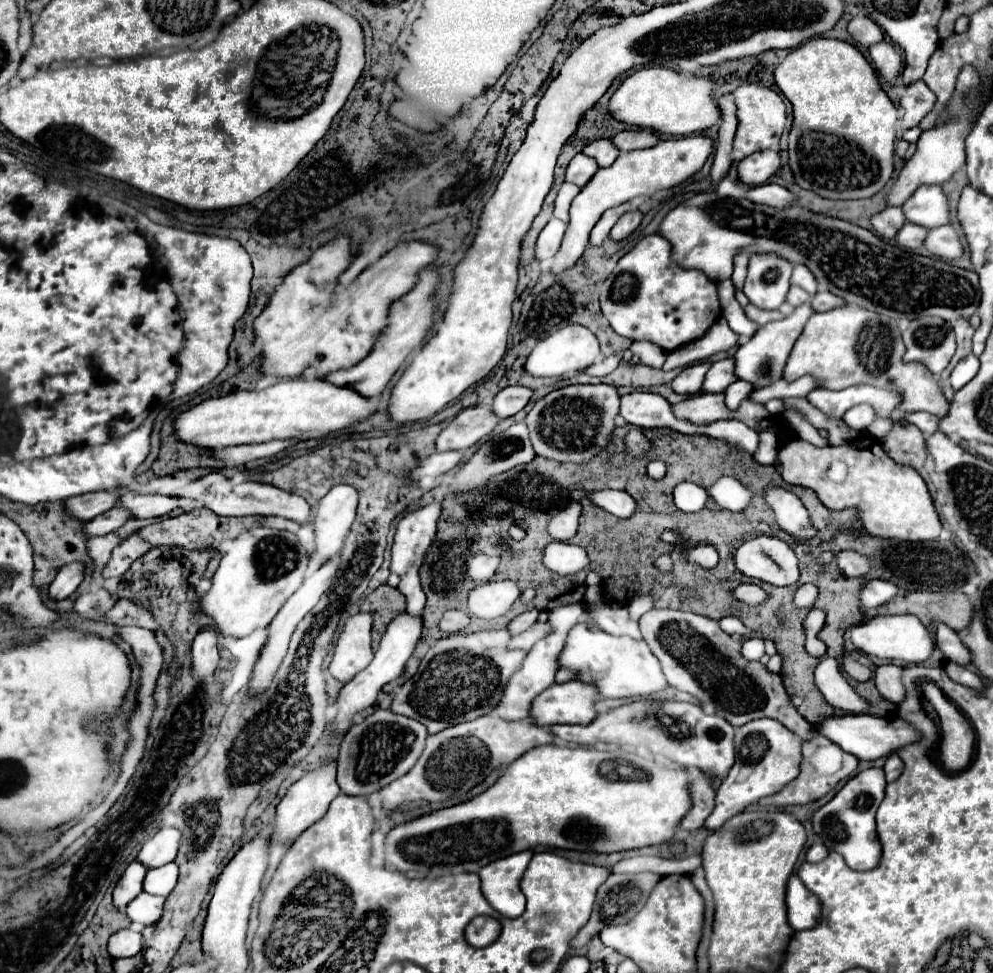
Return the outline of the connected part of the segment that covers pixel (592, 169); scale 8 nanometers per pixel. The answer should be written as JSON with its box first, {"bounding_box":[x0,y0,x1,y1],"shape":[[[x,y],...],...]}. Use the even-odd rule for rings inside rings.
{"bounding_box":[565,153,597,187],"shape":[[[579,153],[573,157],[573,161],[569,163],[567,167],[567,175],[565,175],[565,181],[569,183],[575,183],[577,187],[583,187],[587,181],[591,181],[591,177],[597,173],[597,161]]]}

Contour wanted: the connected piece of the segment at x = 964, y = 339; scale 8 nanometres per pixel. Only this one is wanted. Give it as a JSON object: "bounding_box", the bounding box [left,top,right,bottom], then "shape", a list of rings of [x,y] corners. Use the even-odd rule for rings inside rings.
{"bounding_box":[941,319,975,379],"shape":[[[957,319],[957,321],[953,323],[953,331],[955,331],[955,335],[957,335],[957,353],[953,355],[949,367],[943,371],[943,375],[941,375],[943,379],[947,379],[947,377],[951,375],[953,367],[957,365],[957,361],[961,361],[963,357],[967,357],[967,355],[971,353],[971,337],[973,337],[975,329],[971,327],[969,319]]]}

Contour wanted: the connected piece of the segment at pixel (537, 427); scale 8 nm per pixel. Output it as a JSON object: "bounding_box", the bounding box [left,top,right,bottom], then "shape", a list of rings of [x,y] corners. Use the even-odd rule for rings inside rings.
{"bounding_box":[525,383,621,465],"shape":[[[607,383],[597,385],[569,385],[537,399],[525,417],[535,455],[559,463],[585,465],[593,461],[609,443],[615,431],[615,417],[619,415],[621,397],[617,387]]]}

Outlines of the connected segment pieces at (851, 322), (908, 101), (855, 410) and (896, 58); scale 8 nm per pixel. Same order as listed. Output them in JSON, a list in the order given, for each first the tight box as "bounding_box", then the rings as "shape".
[{"bounding_box":[783,305,949,417],"shape":[[[841,305],[811,315],[787,359],[783,377],[795,381],[809,373],[819,377],[819,383],[827,389],[847,389],[859,383],[899,387],[899,391],[903,391],[903,403],[899,405],[903,413],[927,411],[943,417],[949,411],[949,403],[933,379],[933,373],[923,363],[905,363],[903,355],[905,345],[893,319],[883,319],[879,313],[857,305]]]},{"bounding_box":[901,81,937,129],"shape":[[[915,81],[913,85],[907,85],[905,95],[901,97],[901,107],[905,111],[901,119],[903,129],[917,127],[923,121],[923,117],[931,113],[935,103],[937,103],[935,93],[923,81]]]},{"bounding_box":[843,405,875,431],"shape":[[[855,405],[843,415],[843,421],[857,431],[865,431],[873,419],[875,419],[875,413],[867,405]]]},{"bounding_box":[869,41,901,83],"shape":[[[879,41],[879,43],[869,47],[869,55],[871,55],[871,61],[877,67],[879,75],[885,77],[889,83],[893,83],[897,73],[901,71],[901,53],[899,53],[899,49],[889,41]]]}]

